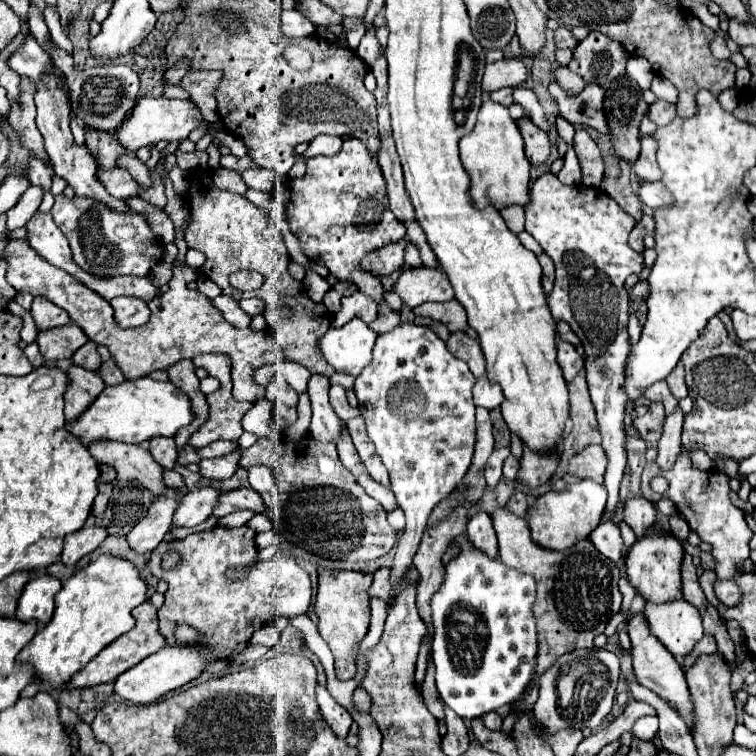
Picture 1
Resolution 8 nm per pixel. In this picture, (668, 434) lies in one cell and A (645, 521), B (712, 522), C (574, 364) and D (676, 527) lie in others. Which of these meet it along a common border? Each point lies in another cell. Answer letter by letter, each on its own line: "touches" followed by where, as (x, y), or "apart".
A: apart
B: touches (668, 468)
C: apart
D: apart

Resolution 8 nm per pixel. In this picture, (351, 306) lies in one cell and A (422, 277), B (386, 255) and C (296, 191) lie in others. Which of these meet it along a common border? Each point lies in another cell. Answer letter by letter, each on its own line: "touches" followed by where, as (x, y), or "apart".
A: apart
B: apart
C: touches (368, 295)

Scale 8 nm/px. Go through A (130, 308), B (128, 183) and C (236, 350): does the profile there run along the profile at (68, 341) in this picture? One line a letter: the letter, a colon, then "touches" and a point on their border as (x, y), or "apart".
A: apart
B: apart
C: touches (81, 328)

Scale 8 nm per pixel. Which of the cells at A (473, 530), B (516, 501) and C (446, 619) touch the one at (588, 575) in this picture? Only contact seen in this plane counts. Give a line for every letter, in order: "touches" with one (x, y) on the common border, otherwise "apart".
A: touches (495, 534)
B: touches (514, 512)
C: touches (534, 617)

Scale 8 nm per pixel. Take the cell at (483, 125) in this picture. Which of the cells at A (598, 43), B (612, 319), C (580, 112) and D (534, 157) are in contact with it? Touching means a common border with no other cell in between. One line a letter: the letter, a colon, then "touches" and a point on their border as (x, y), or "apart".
A: apart
B: touches (528, 195)
C: apart
D: touches (523, 143)

